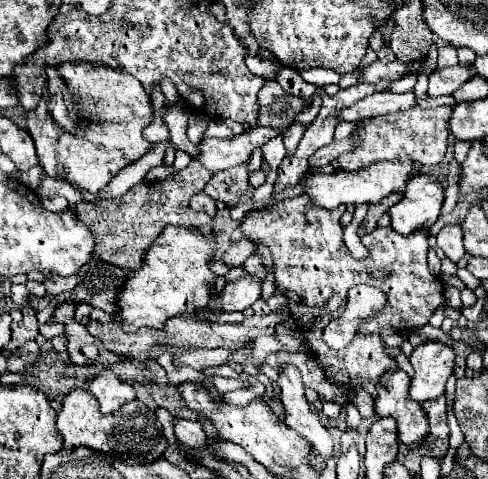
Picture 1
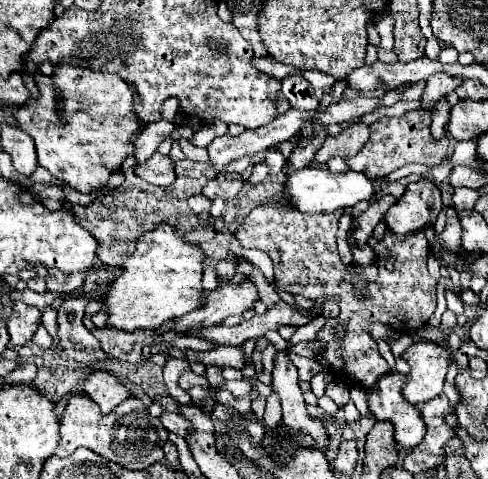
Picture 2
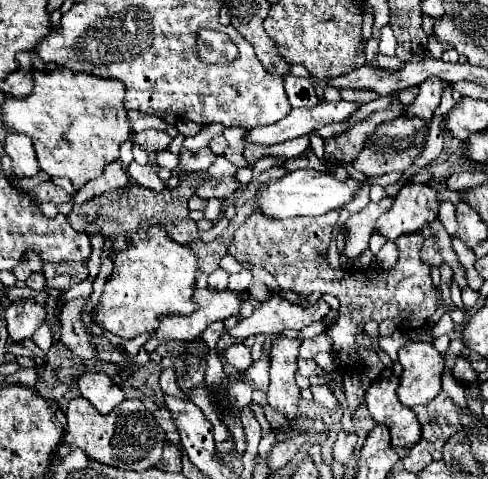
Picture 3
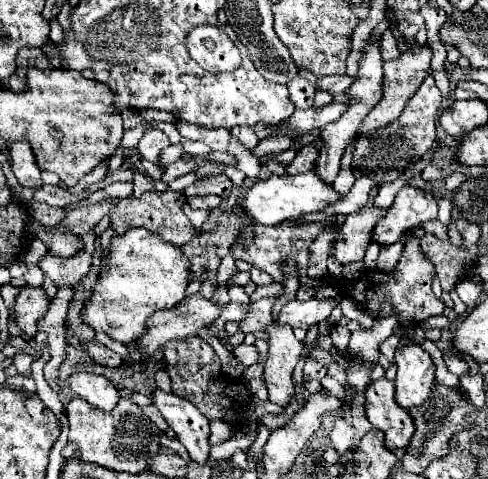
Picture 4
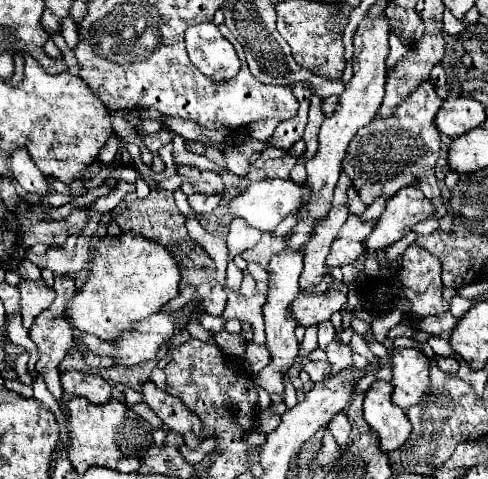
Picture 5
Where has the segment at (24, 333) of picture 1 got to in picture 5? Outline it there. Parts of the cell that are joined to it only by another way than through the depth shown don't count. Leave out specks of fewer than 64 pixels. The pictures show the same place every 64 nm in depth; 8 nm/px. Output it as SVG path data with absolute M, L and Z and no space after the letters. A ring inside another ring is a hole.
M24 284L20 286L20 314L22 314L22 326L26 330L32 328L36 316L50 308L54 300L54 292L44 284Z

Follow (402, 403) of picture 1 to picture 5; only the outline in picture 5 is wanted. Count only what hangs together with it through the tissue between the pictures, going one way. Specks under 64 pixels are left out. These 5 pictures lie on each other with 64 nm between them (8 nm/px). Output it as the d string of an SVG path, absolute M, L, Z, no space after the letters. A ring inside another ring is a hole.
M376 380L364 398L364 418L380 434L380 450L384 452L398 450L412 432L408 416L392 402L392 392L390 382Z

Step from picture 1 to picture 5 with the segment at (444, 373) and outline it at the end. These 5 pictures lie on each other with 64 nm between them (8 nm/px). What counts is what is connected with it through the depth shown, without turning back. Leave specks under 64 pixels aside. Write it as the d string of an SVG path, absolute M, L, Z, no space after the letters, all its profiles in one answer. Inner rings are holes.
M398 348L392 354L392 400L402 410L418 404L430 384L430 360L418 348Z

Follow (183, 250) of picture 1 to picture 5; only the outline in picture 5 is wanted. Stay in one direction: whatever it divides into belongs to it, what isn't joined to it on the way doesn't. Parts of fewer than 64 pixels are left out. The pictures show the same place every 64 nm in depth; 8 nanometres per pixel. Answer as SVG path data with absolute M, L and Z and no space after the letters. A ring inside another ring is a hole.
M124 232L120 236L104 236L92 258L92 268L86 284L72 302L68 302L68 322L100 340L118 340L126 330L152 312L160 312L180 292L180 268L176 256L162 244L144 238L140 232Z

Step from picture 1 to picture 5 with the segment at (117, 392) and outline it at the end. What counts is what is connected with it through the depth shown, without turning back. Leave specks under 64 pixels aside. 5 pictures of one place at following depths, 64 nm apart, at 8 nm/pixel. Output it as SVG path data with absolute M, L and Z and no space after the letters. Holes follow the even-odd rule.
M60 372L64 392L82 396L92 404L108 404L112 400L112 386L98 374L84 372Z

